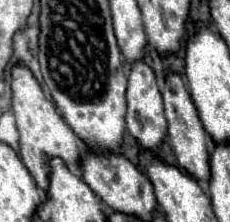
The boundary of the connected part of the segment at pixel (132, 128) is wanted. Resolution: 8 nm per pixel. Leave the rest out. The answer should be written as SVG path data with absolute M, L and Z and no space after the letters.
M136 61L130 69L128 75L128 91L126 91L126 101L128 101L128 113L126 113L126 129L128 133L138 141L138 145L146 151L156 151L164 137L166 137L166 117L164 117L164 105L162 105L162 95L160 89L156 85L156 77L152 73L152 69L142 63Z

